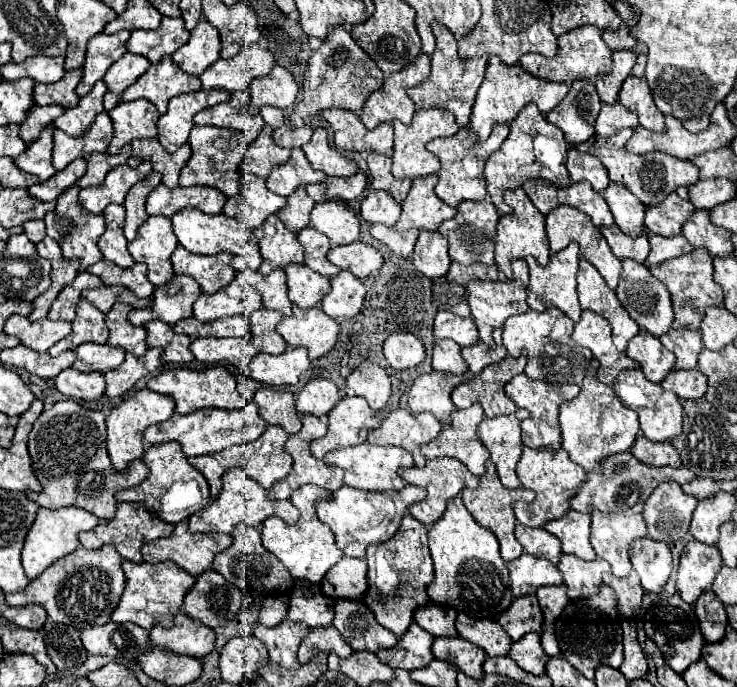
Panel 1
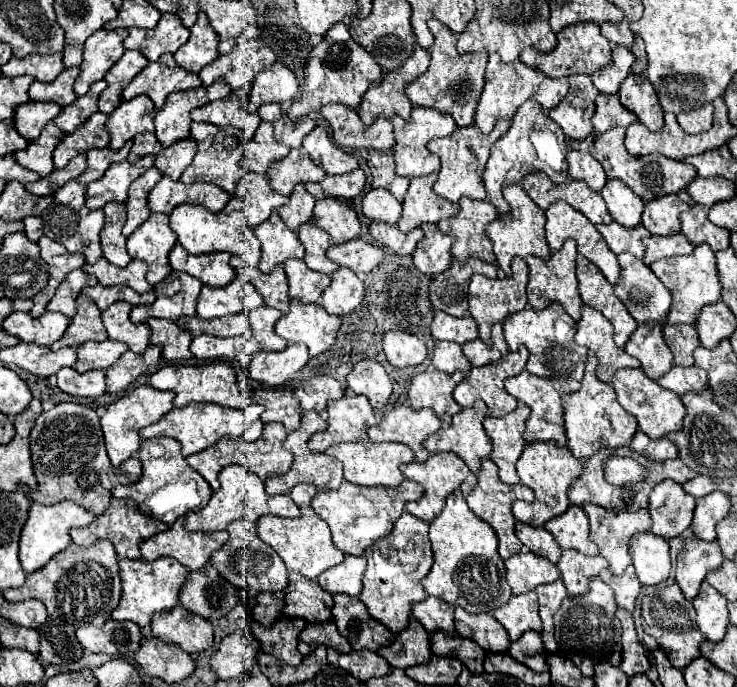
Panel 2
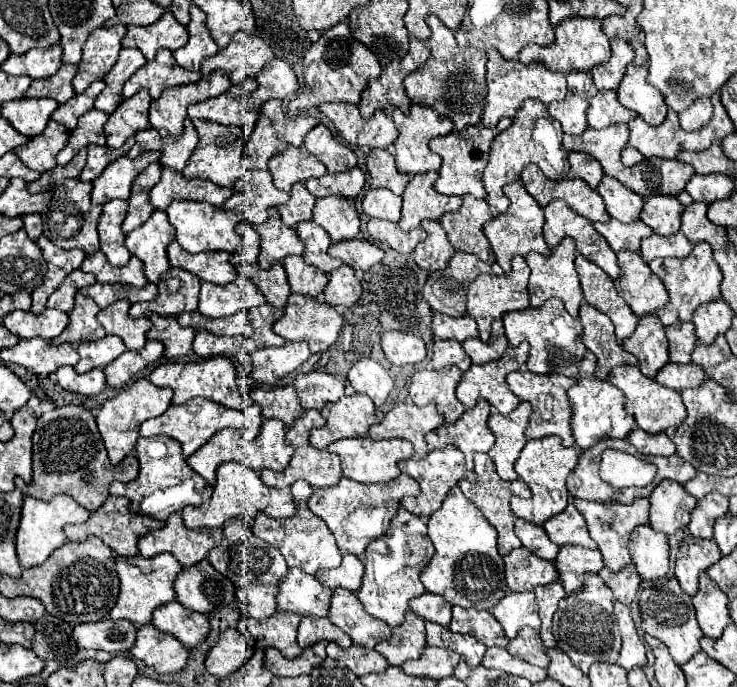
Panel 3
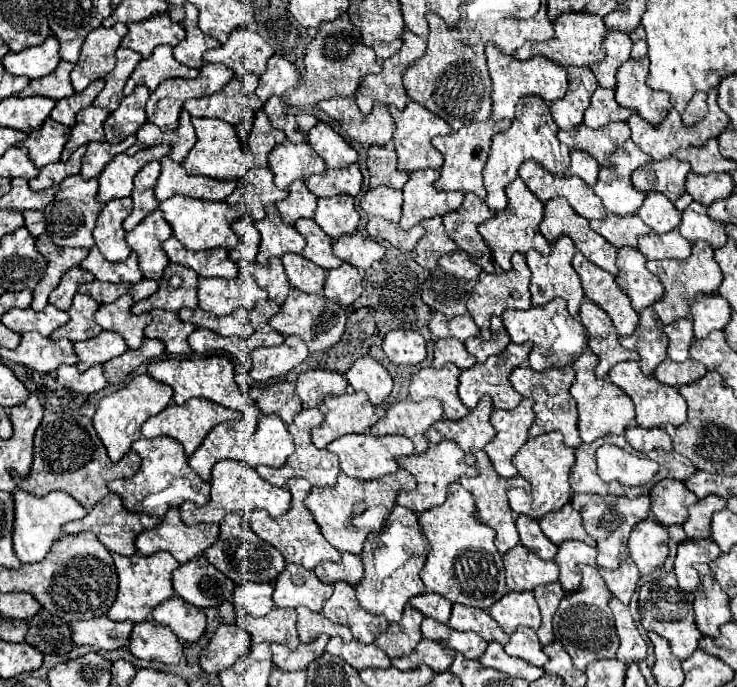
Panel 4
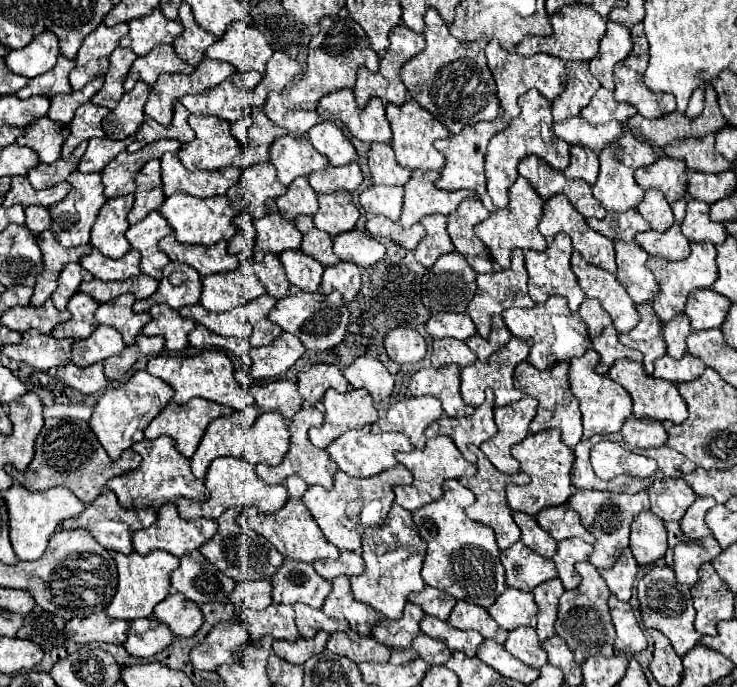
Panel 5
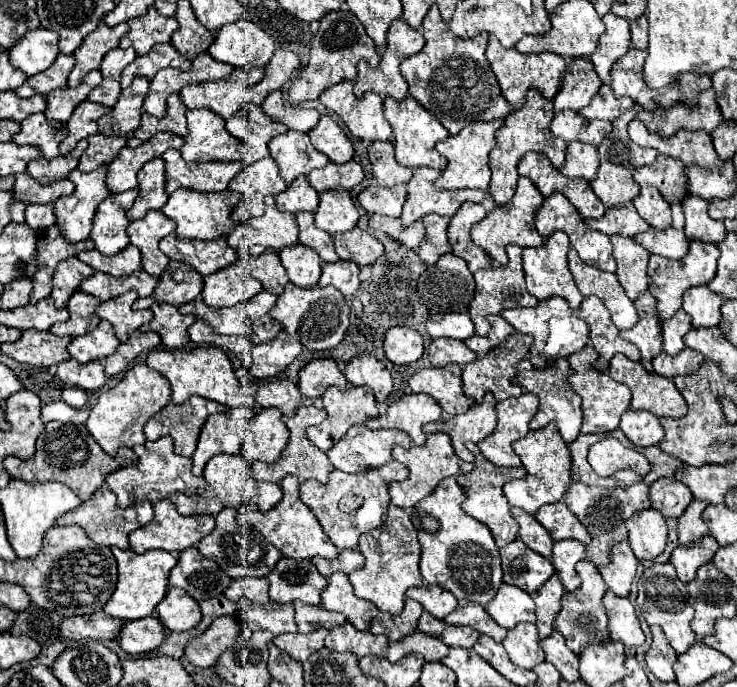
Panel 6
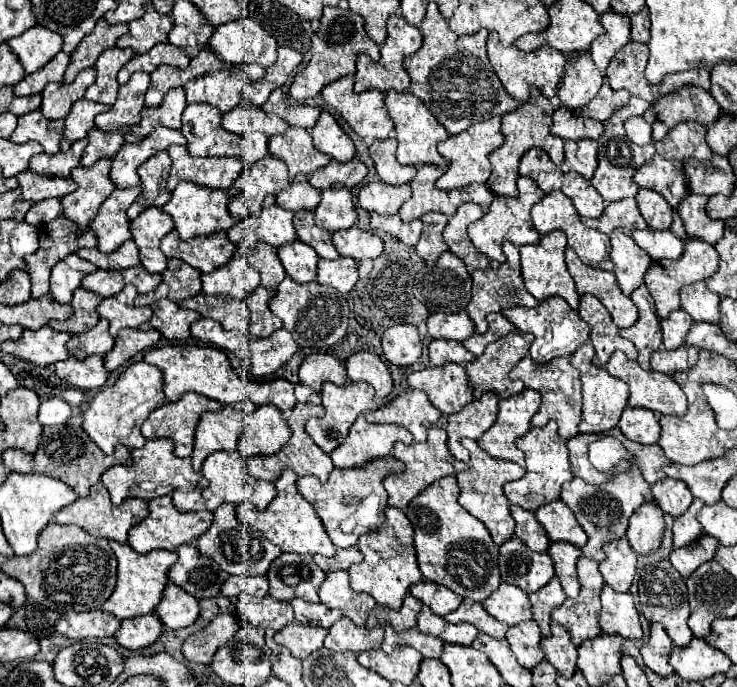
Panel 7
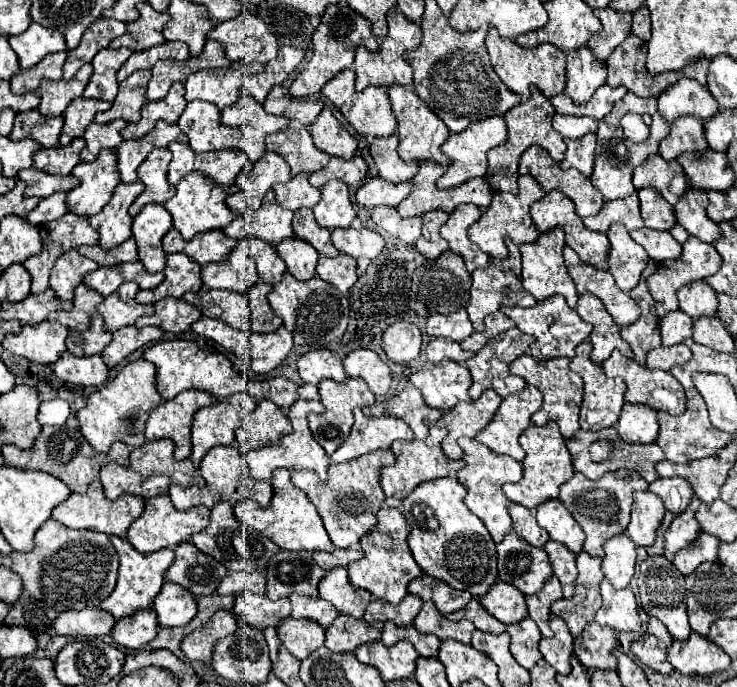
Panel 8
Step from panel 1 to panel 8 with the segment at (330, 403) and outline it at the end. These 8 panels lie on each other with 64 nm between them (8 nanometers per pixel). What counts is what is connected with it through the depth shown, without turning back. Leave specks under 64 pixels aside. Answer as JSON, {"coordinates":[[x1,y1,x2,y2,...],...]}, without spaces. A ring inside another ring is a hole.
{"coordinates":[[336,350,306,352,298,360,298,372,306,384,318,384,320,380,326,380,326,378,332,378,336,382,342,382,344,378,348,378,342,368,342,356]]}

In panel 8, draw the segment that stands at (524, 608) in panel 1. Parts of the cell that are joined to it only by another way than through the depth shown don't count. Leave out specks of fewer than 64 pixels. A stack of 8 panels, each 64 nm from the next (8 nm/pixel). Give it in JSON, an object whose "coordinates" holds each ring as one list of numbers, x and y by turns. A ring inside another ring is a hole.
{"coordinates":[[496,580,496,584,492,584,484,596,478,596,478,600,494,618,506,626,524,620,528,614,524,596,512,584,502,580]]}

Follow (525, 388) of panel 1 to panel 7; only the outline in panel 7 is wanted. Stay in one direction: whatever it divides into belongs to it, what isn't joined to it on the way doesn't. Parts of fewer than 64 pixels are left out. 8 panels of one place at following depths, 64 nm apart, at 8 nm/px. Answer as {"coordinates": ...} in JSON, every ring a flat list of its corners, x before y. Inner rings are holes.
{"coordinates":[[530,356,522,358,510,372,512,378,522,380,528,388,534,388,542,394,542,406,532,416,532,426,546,426,548,420,556,420,558,434,564,440,570,440,578,434,580,414,582,414,582,384,576,368,572,368,568,358,556,358,550,364,536,364]]}

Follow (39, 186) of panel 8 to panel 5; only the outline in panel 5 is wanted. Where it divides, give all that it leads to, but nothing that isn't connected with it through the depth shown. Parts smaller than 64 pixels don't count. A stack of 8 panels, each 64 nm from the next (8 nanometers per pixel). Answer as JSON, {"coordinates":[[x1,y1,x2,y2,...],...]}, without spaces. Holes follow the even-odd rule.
{"coordinates":[[14,176,12,188,10,188,10,192,6,194,6,200,4,200,4,208,10,208,14,204,50,206,50,204,62,200,66,196,66,192,70,192,68,182,62,182,62,184,56,184,52,188,44,188,44,190,34,190,26,176]]}

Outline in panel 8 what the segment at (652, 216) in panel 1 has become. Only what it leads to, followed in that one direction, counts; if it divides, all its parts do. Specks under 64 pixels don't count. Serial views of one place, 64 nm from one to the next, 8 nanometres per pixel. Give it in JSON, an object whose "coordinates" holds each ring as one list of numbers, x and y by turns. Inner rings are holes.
{"coordinates":[[642,188,638,190,638,196,640,196,640,212,646,228,668,232,676,224,674,206,668,204,664,196,660,196,660,192,656,192,654,188]]}

